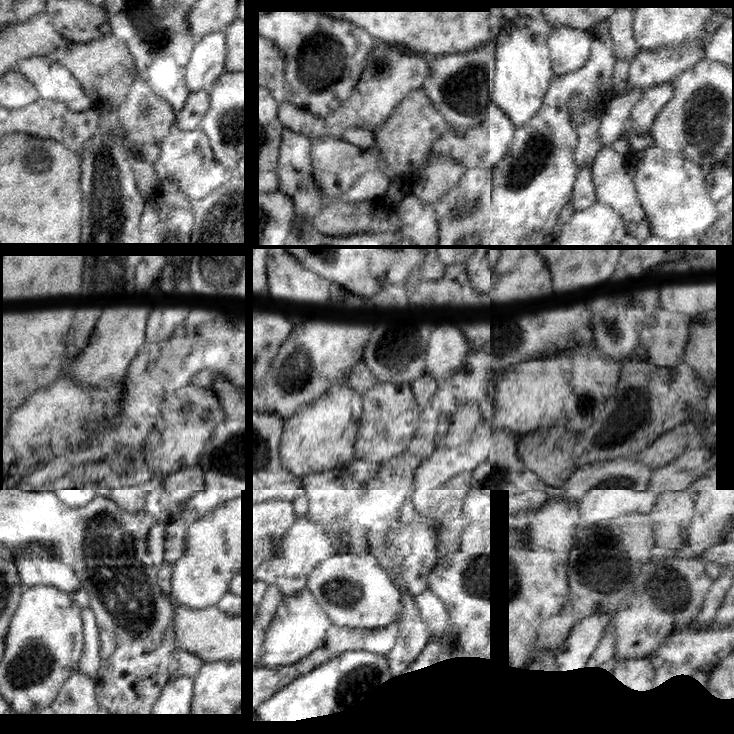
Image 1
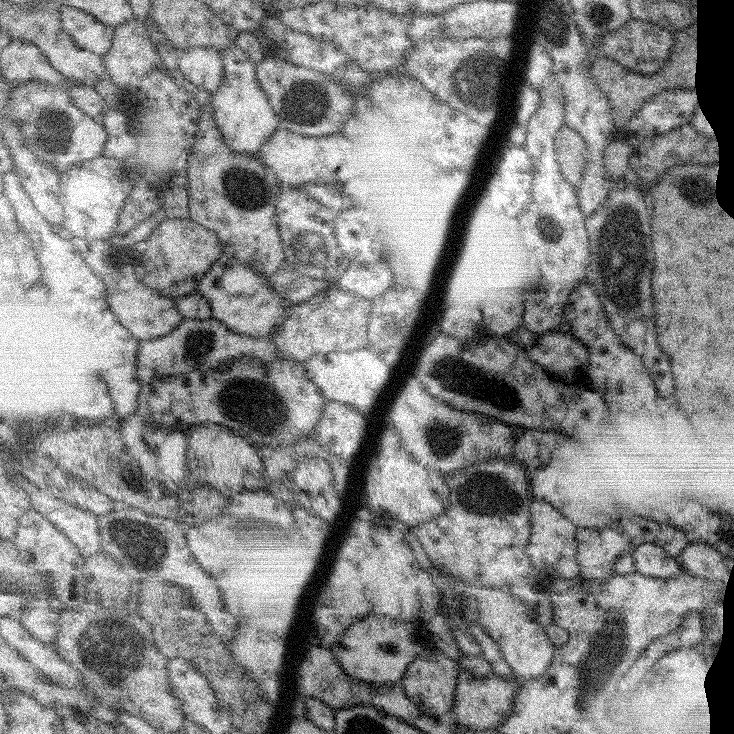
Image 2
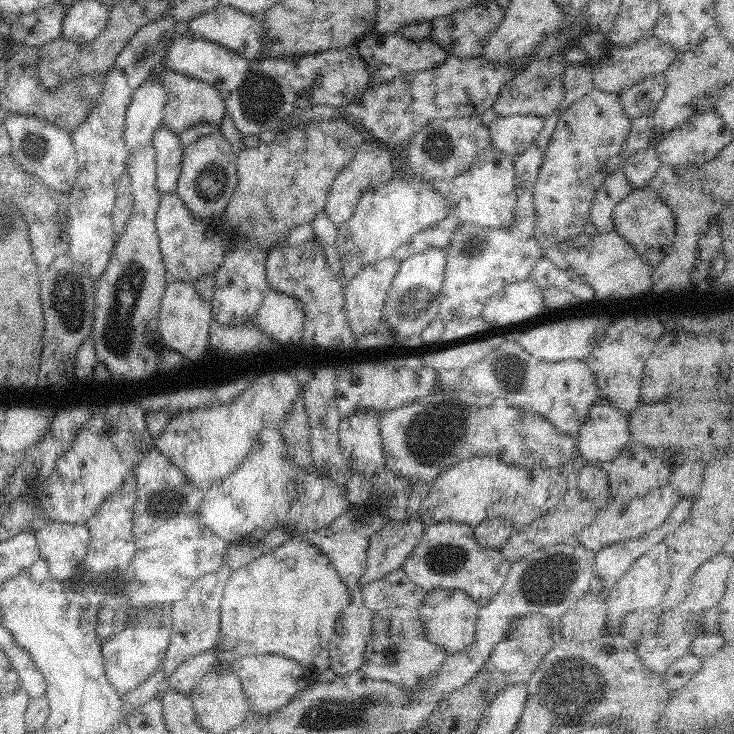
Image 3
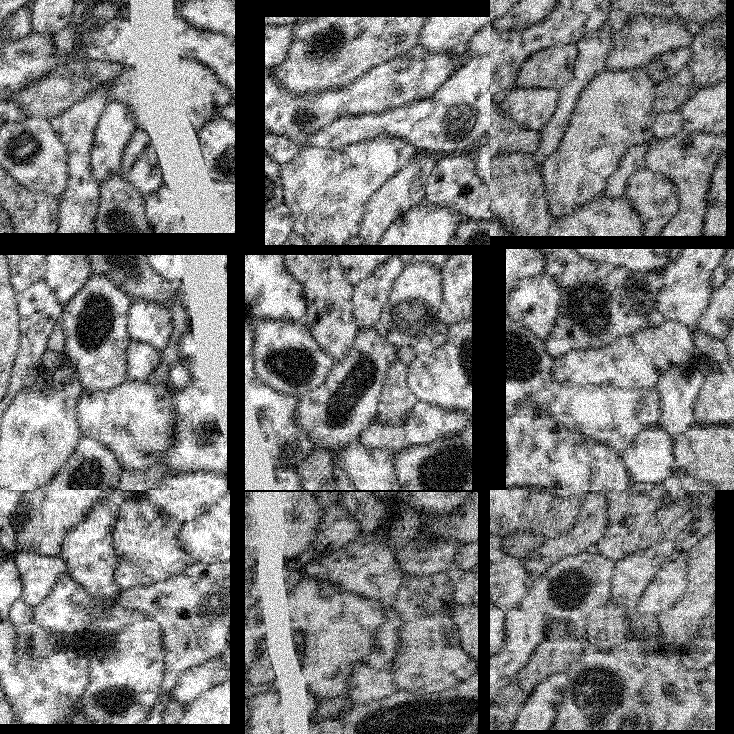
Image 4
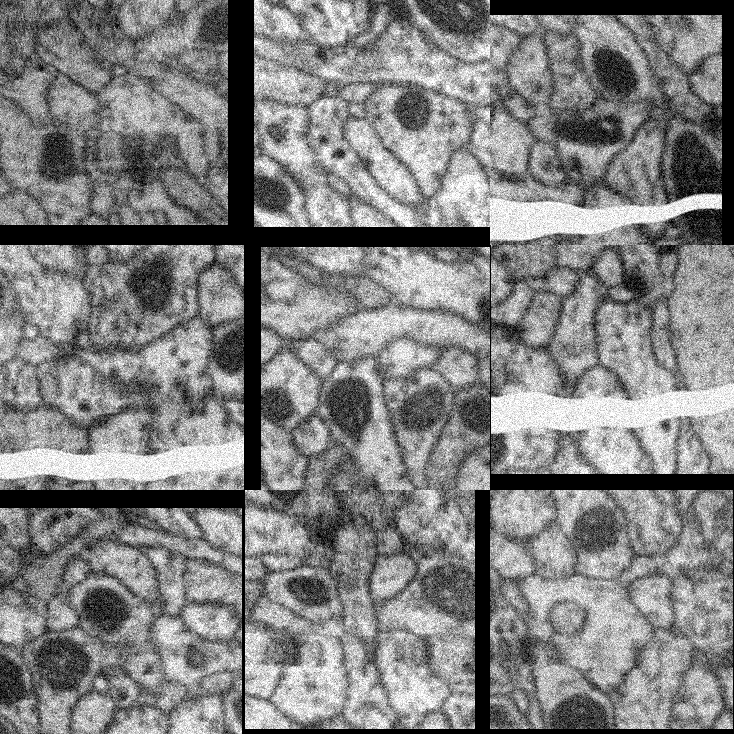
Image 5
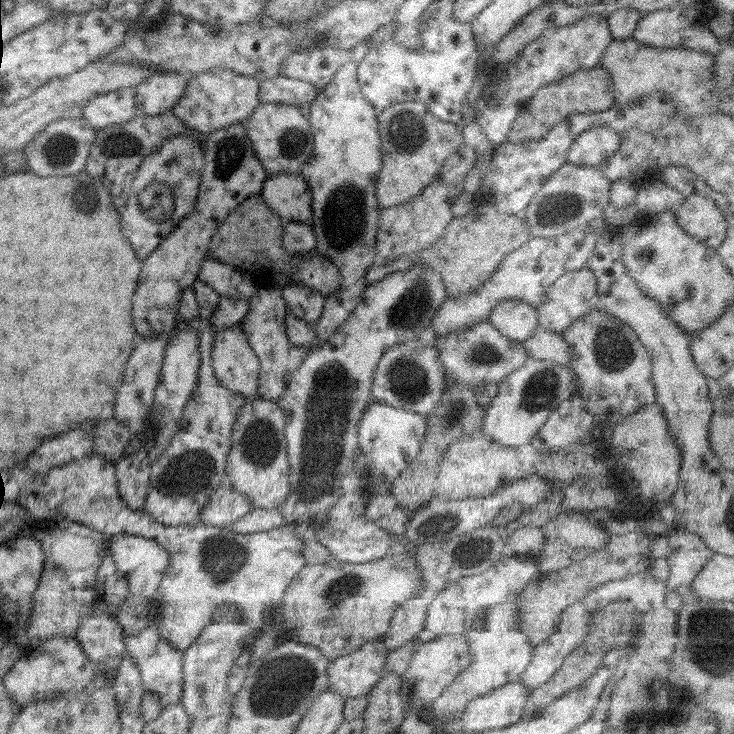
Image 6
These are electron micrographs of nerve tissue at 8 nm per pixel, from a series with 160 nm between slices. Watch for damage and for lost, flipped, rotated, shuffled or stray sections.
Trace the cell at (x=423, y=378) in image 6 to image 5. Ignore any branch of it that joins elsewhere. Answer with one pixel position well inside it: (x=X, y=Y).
(x=638, y=172)

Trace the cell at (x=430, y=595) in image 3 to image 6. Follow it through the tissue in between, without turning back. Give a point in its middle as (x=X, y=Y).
(x=498, y=652)

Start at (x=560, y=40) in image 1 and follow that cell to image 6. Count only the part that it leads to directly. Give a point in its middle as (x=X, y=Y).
(x=589, y=149)

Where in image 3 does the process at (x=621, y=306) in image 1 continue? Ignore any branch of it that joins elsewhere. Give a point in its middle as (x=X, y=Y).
(x=616, y=361)

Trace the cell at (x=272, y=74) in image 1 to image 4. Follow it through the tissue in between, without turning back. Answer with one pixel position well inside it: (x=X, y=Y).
(x=194, y=95)

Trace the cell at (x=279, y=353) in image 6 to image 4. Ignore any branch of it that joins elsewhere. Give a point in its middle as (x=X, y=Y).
(x=141, y=361)

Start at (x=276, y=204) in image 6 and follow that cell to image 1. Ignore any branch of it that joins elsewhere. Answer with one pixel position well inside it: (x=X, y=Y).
(x=205, y=63)

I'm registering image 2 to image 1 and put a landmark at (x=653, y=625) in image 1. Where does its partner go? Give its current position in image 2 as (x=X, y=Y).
(x=130, y=682)

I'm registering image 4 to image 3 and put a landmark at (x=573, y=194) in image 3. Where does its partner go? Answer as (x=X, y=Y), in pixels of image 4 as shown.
(x=587, y=163)

